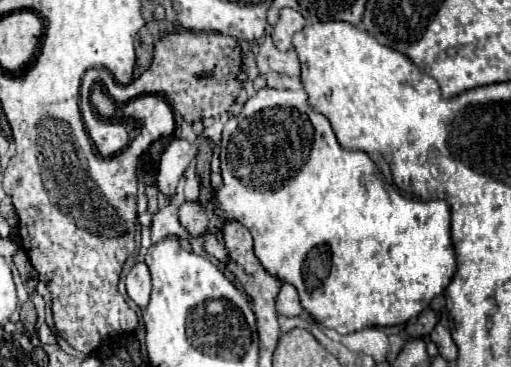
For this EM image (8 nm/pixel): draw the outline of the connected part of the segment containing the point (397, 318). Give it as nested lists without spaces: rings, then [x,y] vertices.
[[[263,87],[257,91],[243,107],[243,111],[237,117],[231,117],[223,129],[223,143],[221,143],[221,175],[223,175],[223,189],[217,191],[219,201],[219,215],[225,219],[237,219],[243,223],[255,241],[255,255],[261,261],[261,265],[275,277],[279,277],[285,283],[291,283],[297,287],[303,309],[323,327],[329,327],[341,335],[361,331],[365,327],[389,327],[389,325],[401,325],[409,321],[411,317],[417,317],[435,295],[443,293],[449,285],[453,273],[455,273],[455,253],[451,245],[451,207],[447,201],[415,201],[403,197],[393,185],[387,187],[383,175],[379,173],[377,165],[365,151],[349,151],[343,149],[335,133],[331,129],[331,123],[325,115],[317,113],[309,101],[305,89],[291,91],[291,89],[273,89]]]

